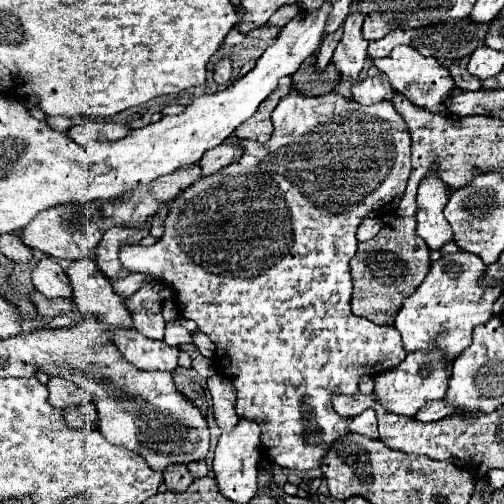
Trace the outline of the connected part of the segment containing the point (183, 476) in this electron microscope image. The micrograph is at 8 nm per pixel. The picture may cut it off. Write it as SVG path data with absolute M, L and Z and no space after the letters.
M172 463L164 469L164 483L168 491L186 491L186 487L192 485L192 475L188 473L186 465Z

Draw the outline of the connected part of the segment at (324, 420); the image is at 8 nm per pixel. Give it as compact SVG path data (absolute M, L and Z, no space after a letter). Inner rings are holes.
M296 91L286 95L276 109L272 111L272 123L274 133L270 141L266 143L246 143L240 141L242 157L232 163L230 167L222 169L216 175L202 177L194 185L182 191L180 197L176 197L170 203L170 213L166 217L164 235L150 247L144 247L140 243L124 243L120 247L120 263L130 273L142 273L150 277L152 281L160 281L166 287L172 287L176 295L176 307L184 319L192 319L202 333L214 341L214 369L228 375L232 379L232 385L236 389L235 410L240 419L256 421L262 429L262 445L264 453L270 461L274 461L280 467L294 469L294 471L308 471L322 465L322 459L330 451L330 445L338 441L338 437L358 433L366 437L378 437L376 429L376 413L374 409L366 409L358 417L342 419L332 409L332 397L334 395L354 395L358 393L358 385L362 375L378 375L380 371L394 369L400 365L406 357L406 351L400 341L400 333L394 325L374 325L368 319L356 317L350 311L350 297L352 297L352 277L348 261L356 253L356 229L362 219L366 217L382 217L386 213L394 213L400 197L404 195L408 175L410 175L410 133L406 129L406 123L402 121L400 113L394 109L390 101L382 101L376 105L358 105L352 99L344 99L338 93L328 93L322 97L306 97Z

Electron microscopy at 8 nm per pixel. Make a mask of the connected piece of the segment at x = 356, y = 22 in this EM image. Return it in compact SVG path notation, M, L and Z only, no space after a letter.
M354 5L342 27L344 27L344 35L334 51L332 63L342 79L348 79L350 83L358 83L360 79L358 75L366 63L368 43L362 39L362 15L356 11Z

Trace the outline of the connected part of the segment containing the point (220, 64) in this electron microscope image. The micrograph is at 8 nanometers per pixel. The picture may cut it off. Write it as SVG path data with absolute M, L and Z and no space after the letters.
M220 59L216 61L216 67L214 67L214 81L218 85L228 85L232 77L232 65L230 65L230 59Z

